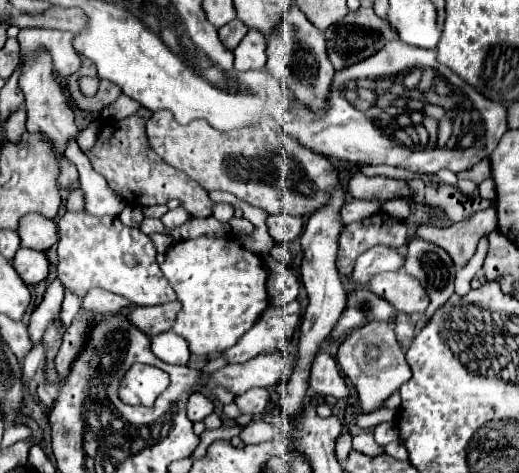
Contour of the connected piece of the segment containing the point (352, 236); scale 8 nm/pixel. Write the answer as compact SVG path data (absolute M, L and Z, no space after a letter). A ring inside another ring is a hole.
M380 211L368 219L354 221L344 227L340 235L340 253L338 253L338 271L340 275L350 275L356 263L356 257L362 255L372 245L390 245L394 249L404 247L408 241L408 225L404 221L392 219L388 213Z

